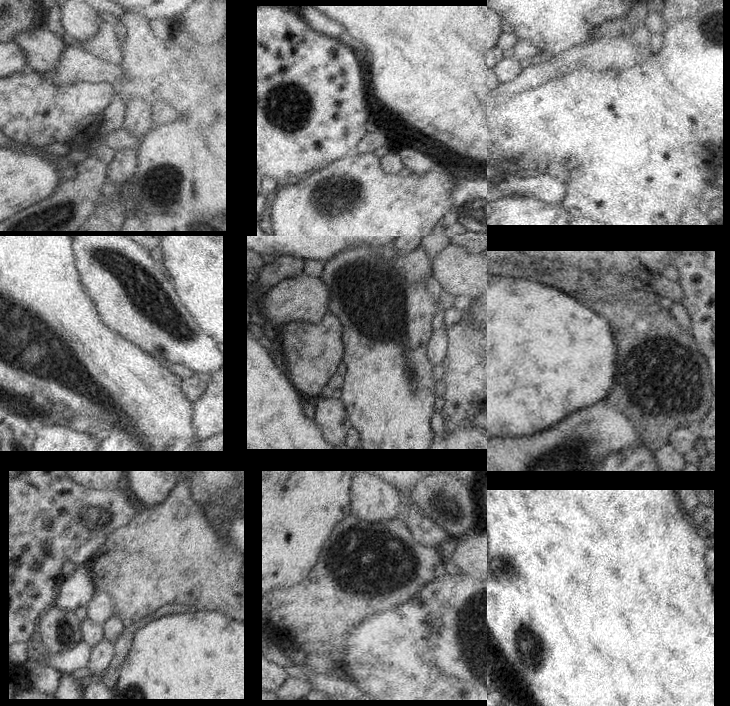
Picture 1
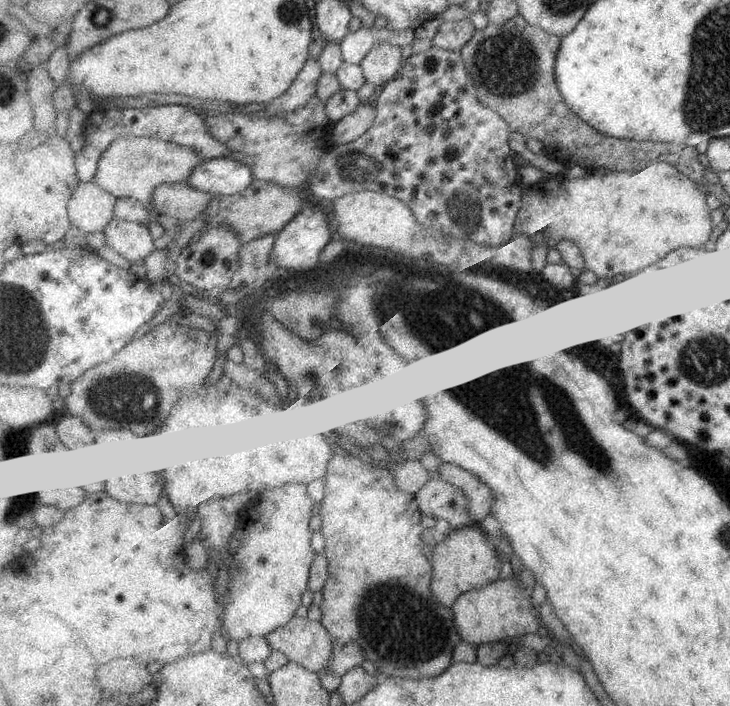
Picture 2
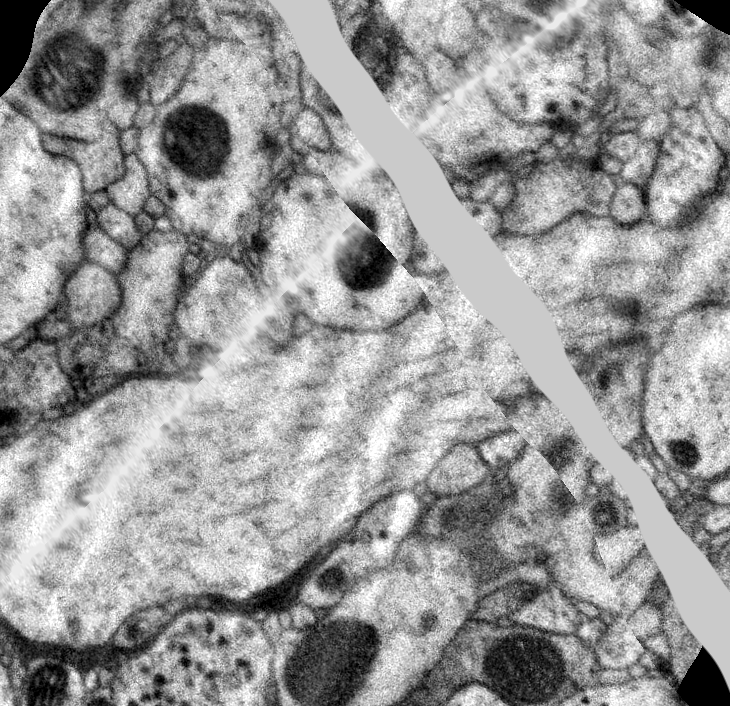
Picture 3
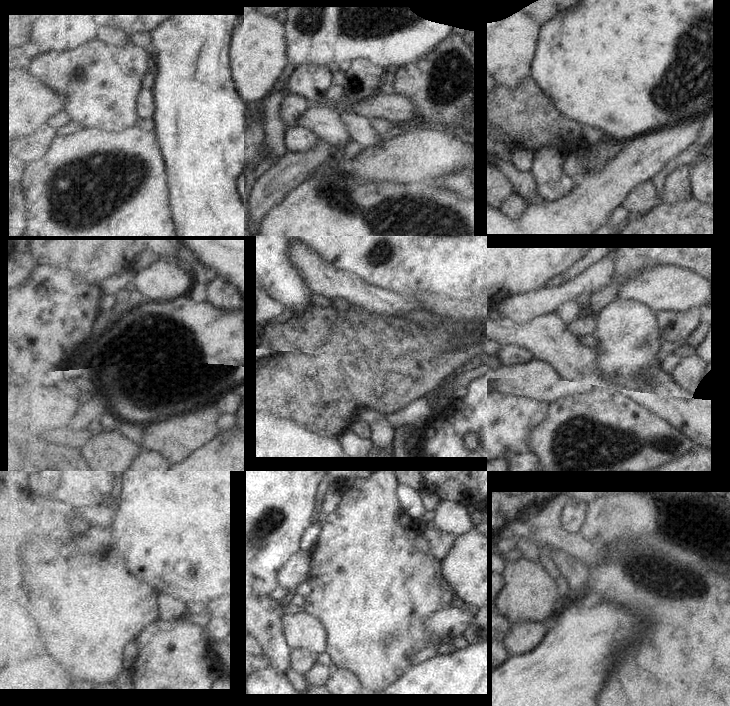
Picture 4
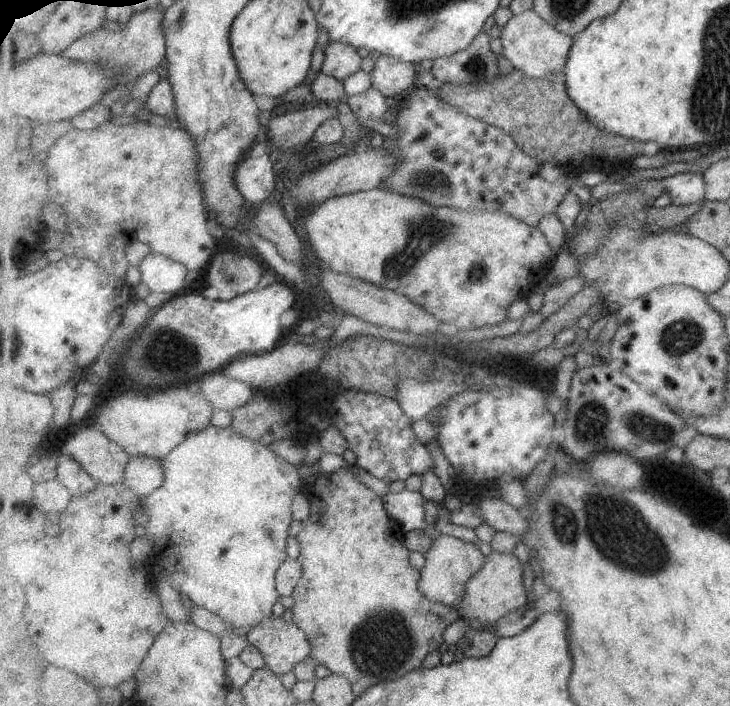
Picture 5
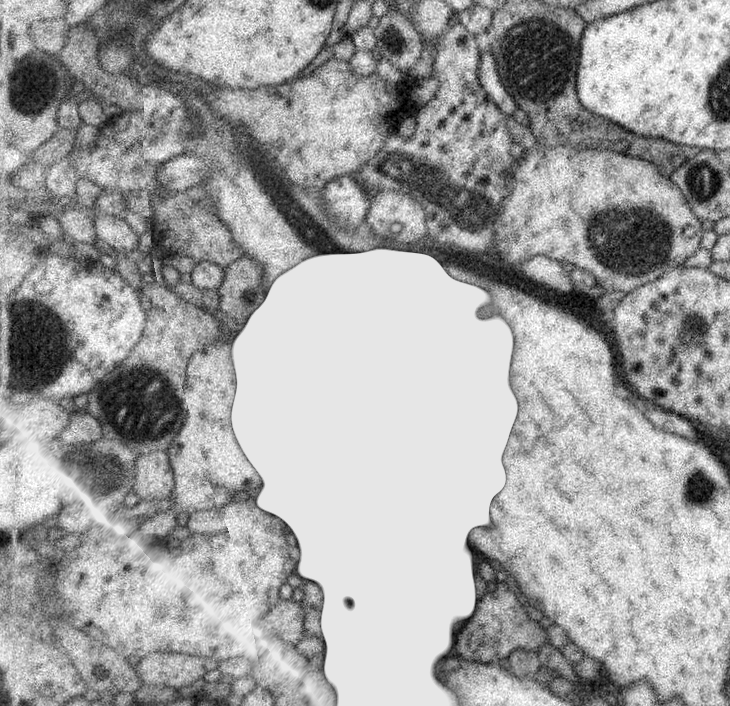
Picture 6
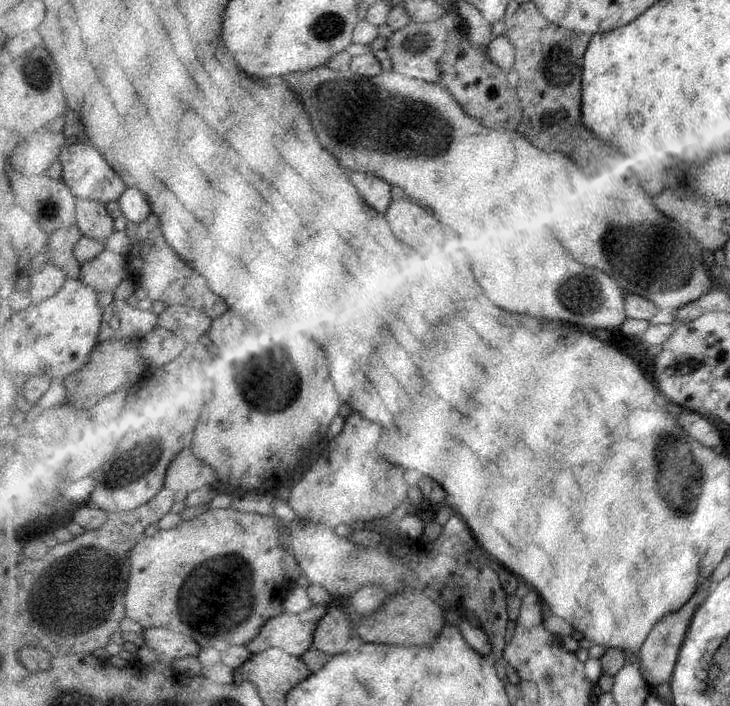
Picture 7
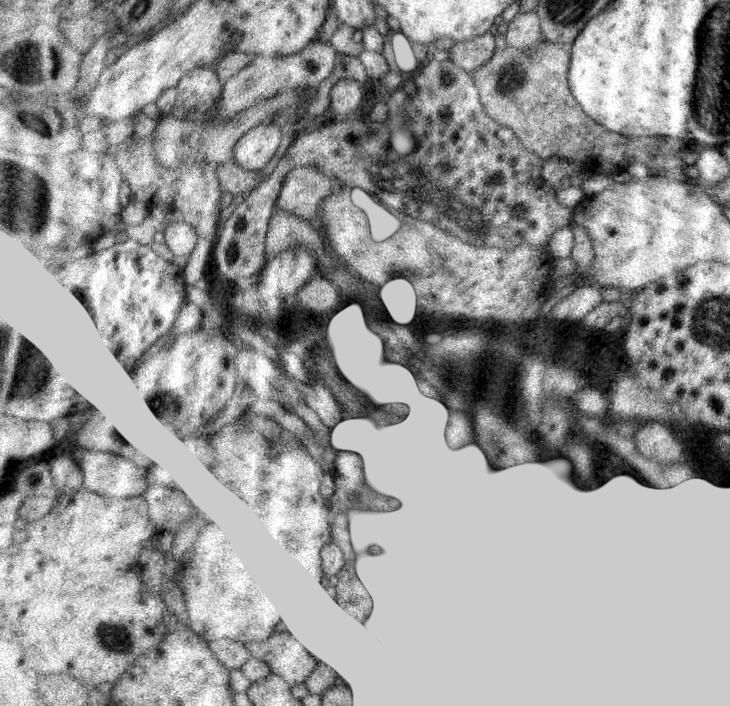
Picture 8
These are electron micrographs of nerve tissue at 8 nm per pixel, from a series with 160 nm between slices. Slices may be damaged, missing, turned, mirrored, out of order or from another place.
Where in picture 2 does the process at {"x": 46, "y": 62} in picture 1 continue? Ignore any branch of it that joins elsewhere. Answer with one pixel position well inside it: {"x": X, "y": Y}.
{"x": 179, "y": 200}

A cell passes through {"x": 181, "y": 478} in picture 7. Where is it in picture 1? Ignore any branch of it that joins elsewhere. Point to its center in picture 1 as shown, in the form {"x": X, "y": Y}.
{"x": 369, "y": 497}

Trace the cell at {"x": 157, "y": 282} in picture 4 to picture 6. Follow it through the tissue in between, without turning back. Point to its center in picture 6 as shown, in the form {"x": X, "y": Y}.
{"x": 114, "y": 232}

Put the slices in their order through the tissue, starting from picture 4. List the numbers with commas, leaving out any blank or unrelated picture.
4, 5, 8, 2, 1, 6, 3, 7

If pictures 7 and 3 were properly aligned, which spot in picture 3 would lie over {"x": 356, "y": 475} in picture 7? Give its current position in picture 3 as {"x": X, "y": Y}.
{"x": 238, "y": 312}

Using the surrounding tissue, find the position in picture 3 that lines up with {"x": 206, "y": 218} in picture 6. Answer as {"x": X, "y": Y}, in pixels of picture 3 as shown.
{"x": 560, "y": 234}

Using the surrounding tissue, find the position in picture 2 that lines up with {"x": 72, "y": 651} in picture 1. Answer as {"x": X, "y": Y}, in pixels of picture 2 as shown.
{"x": 372, "y": 40}

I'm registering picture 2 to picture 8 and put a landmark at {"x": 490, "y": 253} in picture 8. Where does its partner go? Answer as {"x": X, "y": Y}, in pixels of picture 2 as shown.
{"x": 461, "y": 224}

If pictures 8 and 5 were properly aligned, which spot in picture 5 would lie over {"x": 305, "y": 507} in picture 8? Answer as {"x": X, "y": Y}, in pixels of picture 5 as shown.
{"x": 278, "y": 520}

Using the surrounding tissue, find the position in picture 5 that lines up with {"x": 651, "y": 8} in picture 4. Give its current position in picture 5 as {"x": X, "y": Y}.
{"x": 685, "y": 11}

